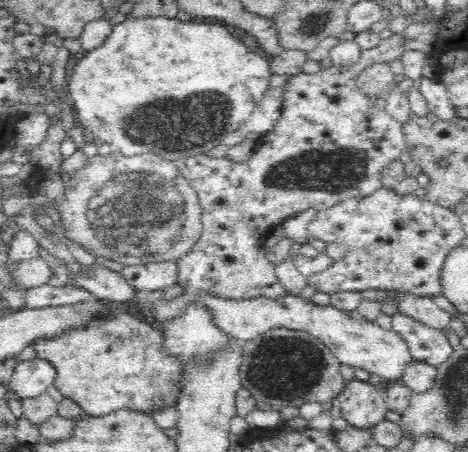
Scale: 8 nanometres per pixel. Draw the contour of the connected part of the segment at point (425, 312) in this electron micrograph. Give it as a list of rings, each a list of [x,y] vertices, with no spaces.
[[[401,293],[399,296],[399,311],[407,313],[419,322],[431,328],[441,329],[449,327],[452,316],[443,311],[432,298]]]

